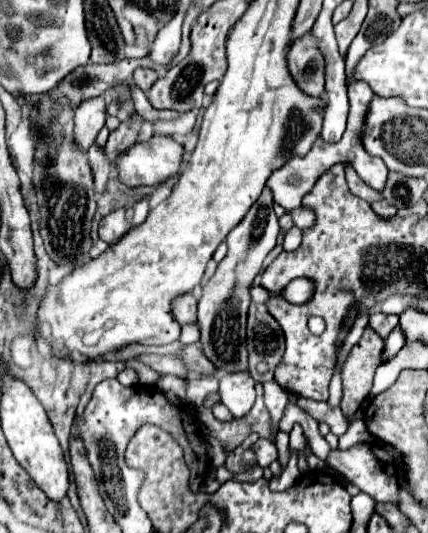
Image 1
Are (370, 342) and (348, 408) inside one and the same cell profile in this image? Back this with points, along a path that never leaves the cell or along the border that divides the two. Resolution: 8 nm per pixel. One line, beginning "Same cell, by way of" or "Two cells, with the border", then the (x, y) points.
Same cell, by way of (357, 375)

